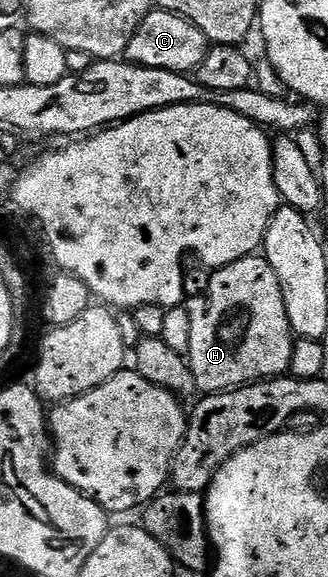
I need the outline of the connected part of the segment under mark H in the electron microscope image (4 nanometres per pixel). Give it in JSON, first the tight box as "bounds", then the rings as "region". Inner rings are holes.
{"bounds":[188,255,296,394],"region":[[[265,255],[245,256],[228,266],[211,271],[209,275],[206,293],[203,296],[191,295],[191,300],[188,300],[192,318],[192,346],[188,359],[197,391],[202,394],[228,392],[244,384],[287,375],[296,337],[290,330],[288,310],[284,310],[284,294],[280,290],[276,270],[272,270]]]}

